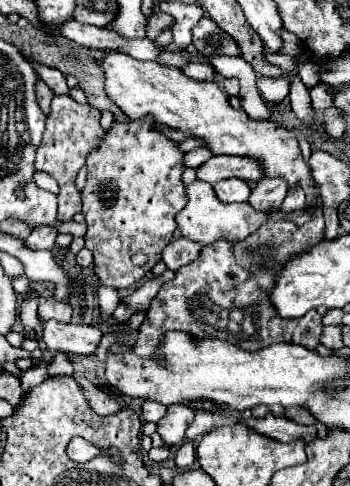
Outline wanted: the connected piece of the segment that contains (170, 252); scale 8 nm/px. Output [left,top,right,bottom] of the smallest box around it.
[163,237,201,271]

